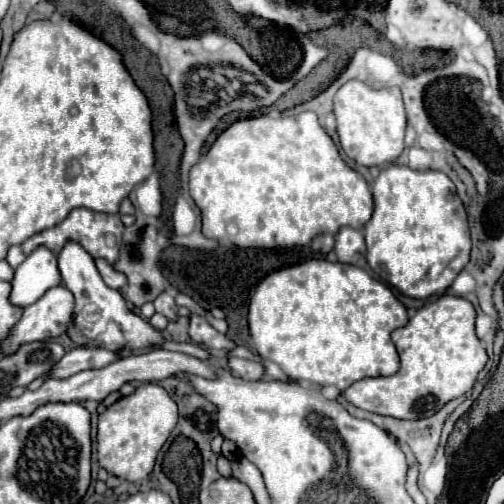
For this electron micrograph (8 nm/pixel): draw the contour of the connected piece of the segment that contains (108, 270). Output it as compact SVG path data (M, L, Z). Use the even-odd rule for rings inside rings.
M98 258L96 260L96 266L98 266L98 272L102 274L104 282L110 286L110 288L116 288L120 290L124 284L126 284L126 276L118 270L114 270L114 266L110 262L106 262L104 258Z

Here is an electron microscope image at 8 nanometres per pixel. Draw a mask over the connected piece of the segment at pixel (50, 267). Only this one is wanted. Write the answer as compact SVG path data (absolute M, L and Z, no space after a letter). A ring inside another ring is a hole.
M38 246L18 268L12 280L10 300L16 306L34 304L48 288L60 284L60 272L56 264L56 254L48 248Z

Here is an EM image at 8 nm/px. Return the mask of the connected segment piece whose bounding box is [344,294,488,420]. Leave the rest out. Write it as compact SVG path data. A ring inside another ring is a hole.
M442 296L422 306L410 322L392 332L392 342L402 358L402 366L392 376L362 378L344 390L344 398L354 406L402 420L416 420L436 414L446 402L472 390L478 372L486 366L488 354L474 332L476 310L460 296Z

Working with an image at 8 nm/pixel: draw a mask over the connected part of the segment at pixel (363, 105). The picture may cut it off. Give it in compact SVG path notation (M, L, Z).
M362 80L346 82L334 96L334 114L338 122L340 146L350 160L362 166L380 166L394 162L404 150L406 110L398 86L372 88Z

